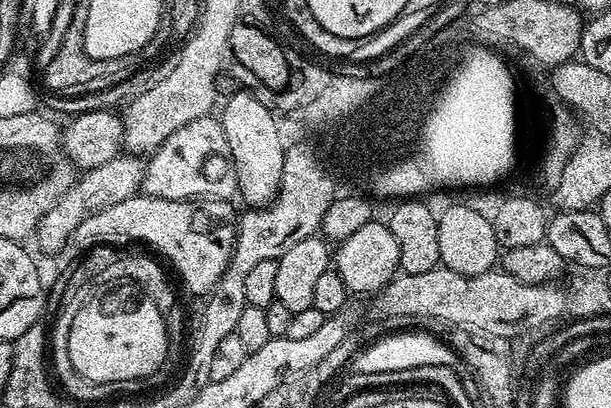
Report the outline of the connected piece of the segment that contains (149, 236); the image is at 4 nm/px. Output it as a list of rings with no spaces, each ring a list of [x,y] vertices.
[[[168,204],[142,206],[142,208],[114,208],[114,210],[108,208],[108,212],[100,212],[100,216],[86,216],[86,220],[82,220],[82,224],[78,224],[78,228],[74,228],[71,245],[73,247],[77,246],[78,251],[85,252],[96,246],[124,248],[129,244],[136,244],[132,242],[145,242],[146,245],[153,246],[157,250],[152,249],[161,259],[169,258],[172,261],[171,269],[178,275],[179,281],[187,293],[191,295],[210,295],[218,284],[219,278],[226,271],[227,265],[230,264],[232,249],[235,247],[235,242],[230,242],[230,232],[210,232],[210,238],[206,236],[204,240],[196,240],[192,236],[192,242],[186,244],[186,232],[180,232],[182,238],[176,238],[174,232],[170,230],[170,216],[168,214],[170,214]]]

